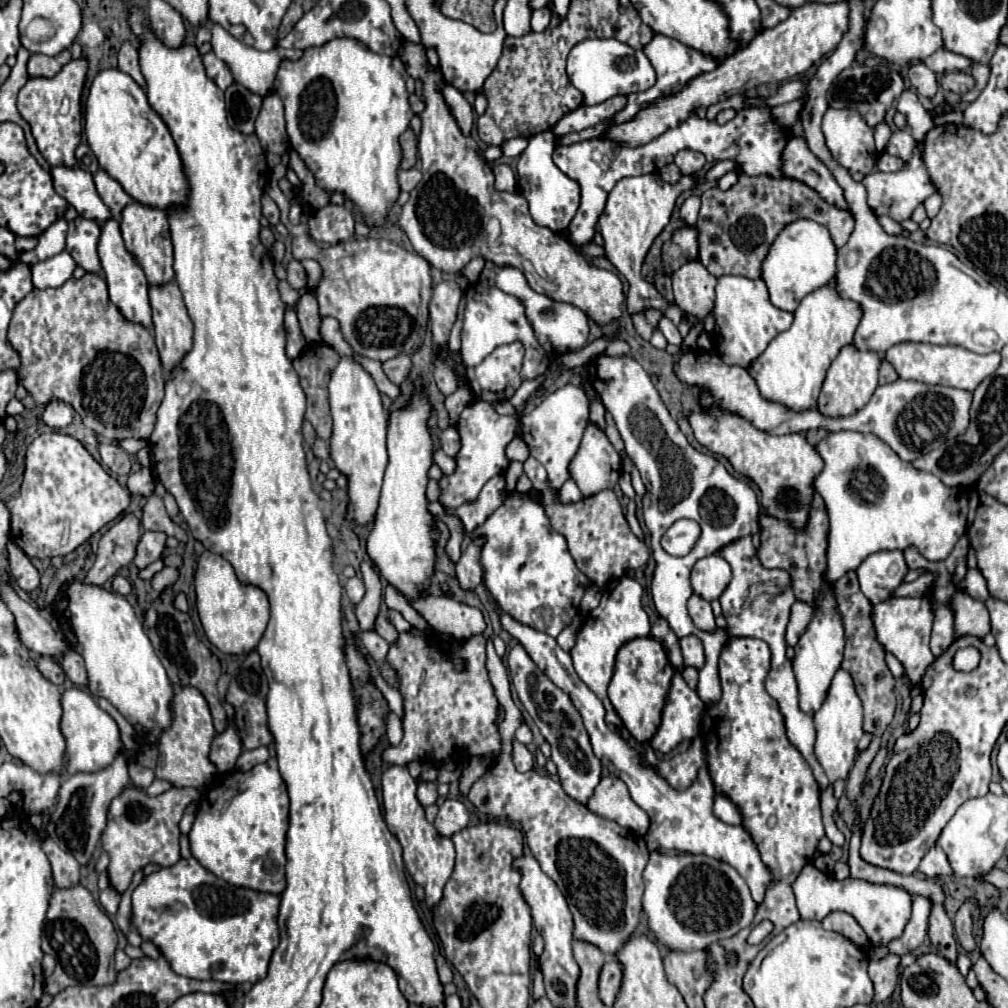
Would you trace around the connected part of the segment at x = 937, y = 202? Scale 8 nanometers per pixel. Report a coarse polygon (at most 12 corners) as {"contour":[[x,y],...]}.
{"contour":[[941,194],[929,196],[923,204],[927,216],[933,216],[941,208]]}

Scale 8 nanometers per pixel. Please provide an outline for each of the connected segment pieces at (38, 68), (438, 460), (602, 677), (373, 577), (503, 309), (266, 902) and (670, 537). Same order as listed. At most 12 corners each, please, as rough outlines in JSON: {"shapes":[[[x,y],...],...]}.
{"shapes":[[[65,48],[57,56],[31,54],[27,72],[31,78],[53,76],[71,60]],[[443,450],[435,452],[435,464],[443,474],[455,472],[455,460]],[[611,580],[571,648],[611,720],[615,654],[649,636],[643,586]],[[369,560],[360,571],[367,586],[363,602],[355,606],[361,632],[375,630],[383,590]],[[467,288],[463,364],[521,342],[521,378],[551,362],[521,302],[497,288]],[[179,860],[141,880],[131,928],[175,974],[255,984],[279,896]],[[677,520],[661,538],[673,556],[691,552],[701,536],[695,520]]]}

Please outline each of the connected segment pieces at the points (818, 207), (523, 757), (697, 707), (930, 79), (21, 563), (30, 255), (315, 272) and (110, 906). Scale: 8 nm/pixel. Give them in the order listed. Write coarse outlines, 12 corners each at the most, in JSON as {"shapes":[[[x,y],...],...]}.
{"shapes":[[[791,178],[701,194],[699,260],[761,276],[777,234],[807,218],[837,248],[853,214]],[[513,742],[513,762],[521,772],[535,764],[525,744]],[[675,672],[651,748],[669,754],[701,732],[705,704]],[[923,62],[909,66],[909,80],[919,94],[937,92],[935,72]],[[9,542],[9,572],[19,588],[39,586],[37,568],[15,542]],[[59,218],[33,250],[19,254],[31,266],[65,250],[67,220]],[[313,259],[301,264],[307,273],[307,287],[315,290],[321,277],[322,268]],[[113,886],[101,890],[99,902],[115,916],[121,894]]]}

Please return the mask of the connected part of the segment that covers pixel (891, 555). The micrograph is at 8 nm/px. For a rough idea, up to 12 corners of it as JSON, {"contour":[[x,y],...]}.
{"contour":[[881,550],[857,568],[861,592],[885,602],[907,574],[901,550]]}

